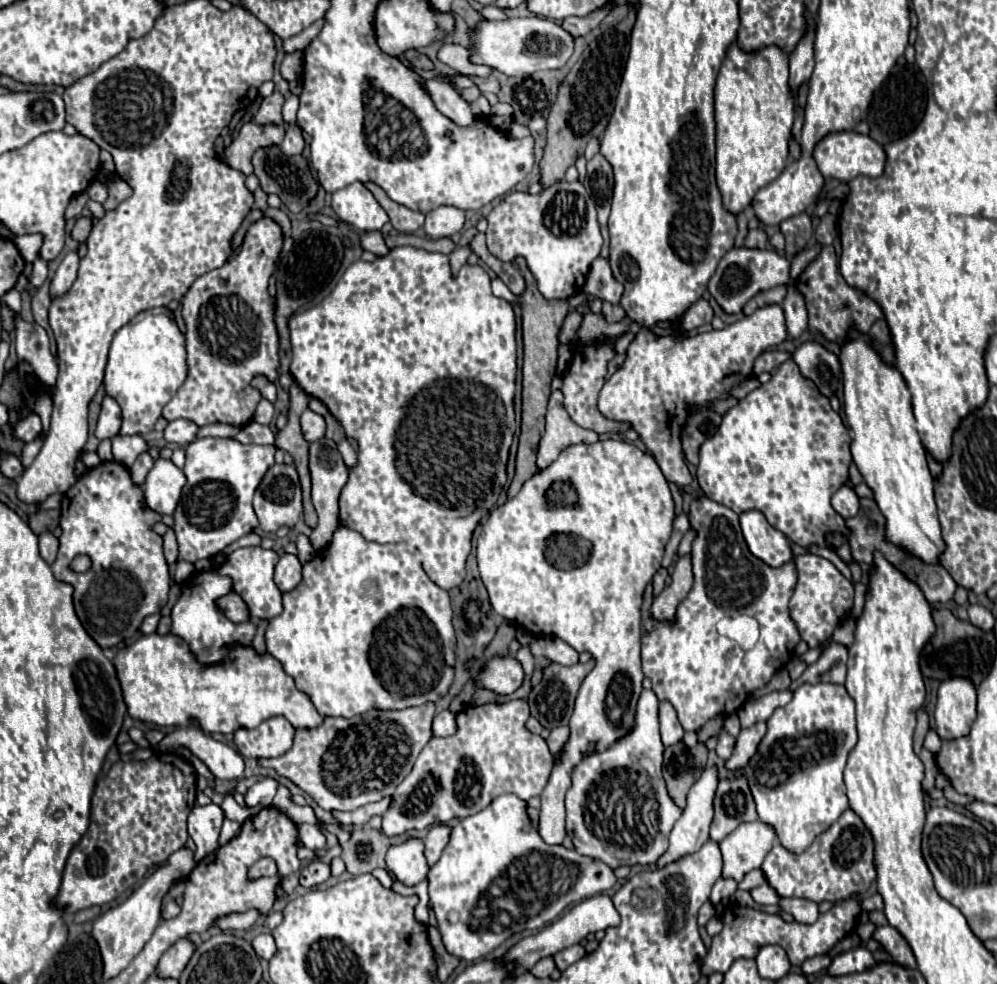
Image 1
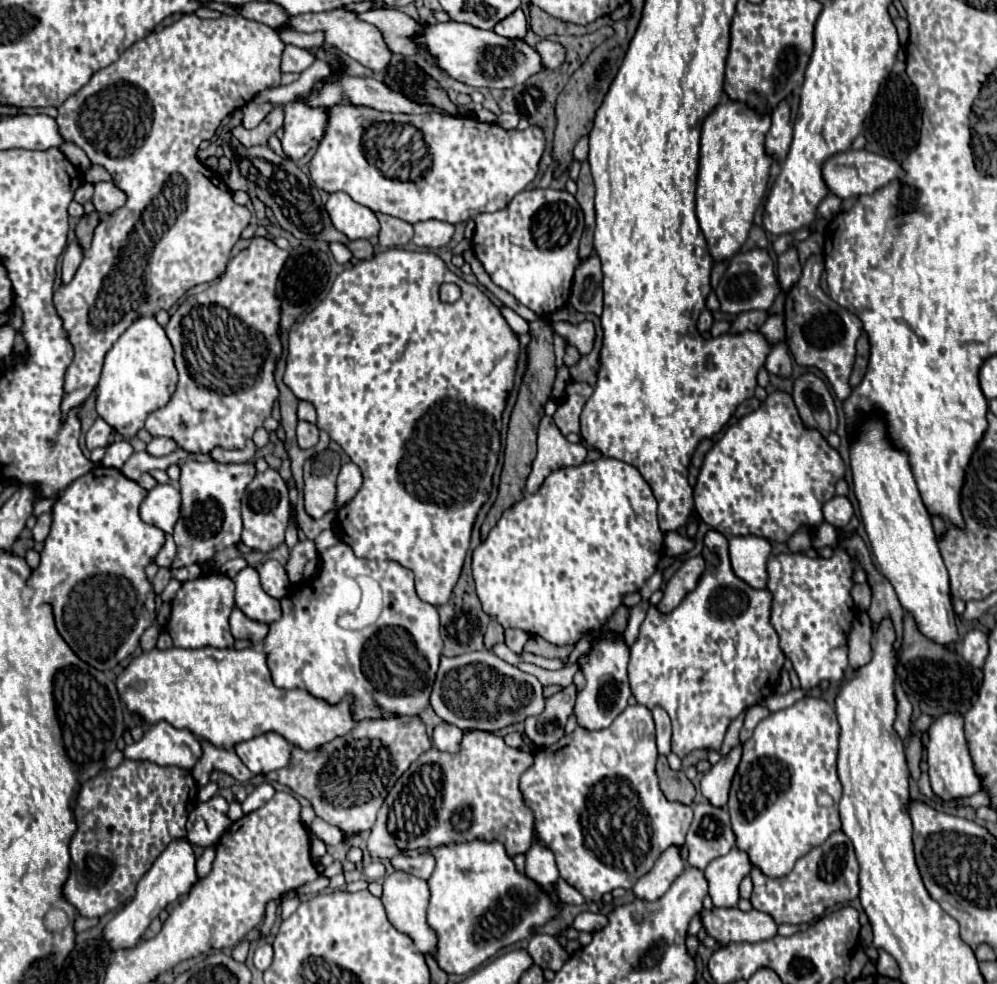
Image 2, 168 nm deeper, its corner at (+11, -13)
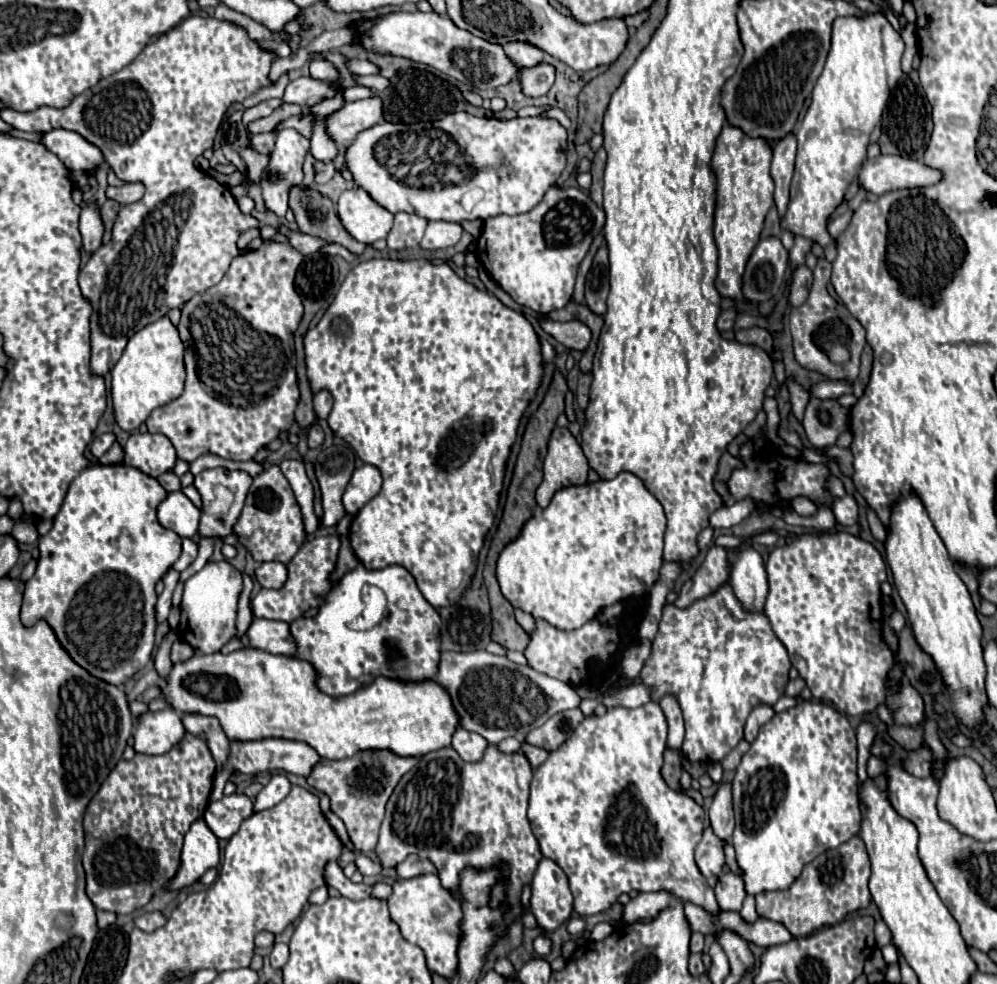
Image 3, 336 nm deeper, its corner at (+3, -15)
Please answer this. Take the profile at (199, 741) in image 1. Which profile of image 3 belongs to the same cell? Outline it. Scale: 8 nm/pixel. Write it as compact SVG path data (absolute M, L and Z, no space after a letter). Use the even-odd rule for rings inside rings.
M165 708L159 712L147 712L141 716L135 728L135 752L139 754L167 754L185 736L185 726L179 712Z

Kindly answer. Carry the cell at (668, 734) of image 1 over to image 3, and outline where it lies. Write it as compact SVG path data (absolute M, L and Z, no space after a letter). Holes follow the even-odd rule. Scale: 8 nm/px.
M665 696L661 702L659 702L665 718L667 718L667 724L669 724L669 738L667 738L667 746L671 750L679 750L681 744L683 744L683 716L681 716L681 710L679 710L679 704L673 696Z

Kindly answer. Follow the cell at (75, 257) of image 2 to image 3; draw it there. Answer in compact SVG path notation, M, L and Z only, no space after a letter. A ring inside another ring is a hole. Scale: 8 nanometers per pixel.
M85 206L81 210L81 224L79 224L81 236L83 236L83 252L91 254L101 246L103 236L103 222L99 218L99 210L93 206Z

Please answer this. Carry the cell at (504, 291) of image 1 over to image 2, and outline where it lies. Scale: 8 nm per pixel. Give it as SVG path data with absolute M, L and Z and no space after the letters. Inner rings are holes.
M501 308L501 314L507 318L507 322L509 322L509 326L519 334L519 336L523 336L523 334L527 334L529 332L529 324L519 316L519 314L515 314L511 308Z

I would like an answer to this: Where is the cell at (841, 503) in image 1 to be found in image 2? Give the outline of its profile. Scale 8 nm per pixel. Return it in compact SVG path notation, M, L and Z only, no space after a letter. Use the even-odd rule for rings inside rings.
M833 496L829 502L823 504L823 516L835 528L843 528L853 516L853 506L845 496Z

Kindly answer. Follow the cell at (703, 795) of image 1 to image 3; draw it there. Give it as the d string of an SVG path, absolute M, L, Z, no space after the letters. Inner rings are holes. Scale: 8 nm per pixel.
M667 890L641 892L637 898L633 898L625 904L623 922L631 924L631 922L637 922L637 920L651 920L663 908L667 908L671 902L673 902L673 894L667 892Z

